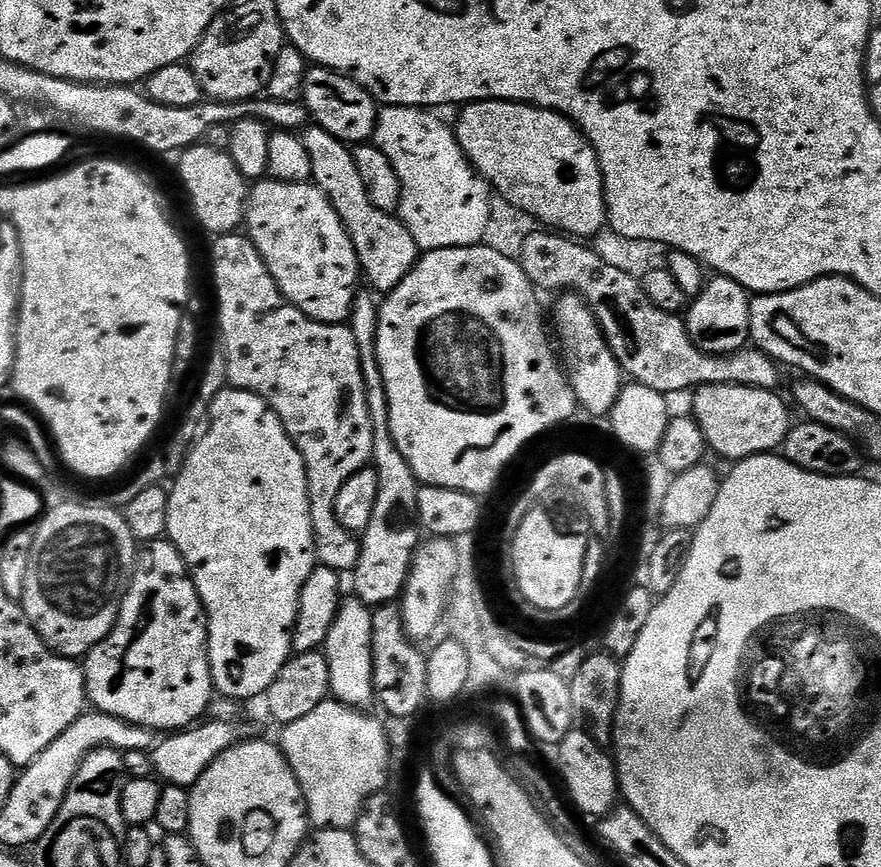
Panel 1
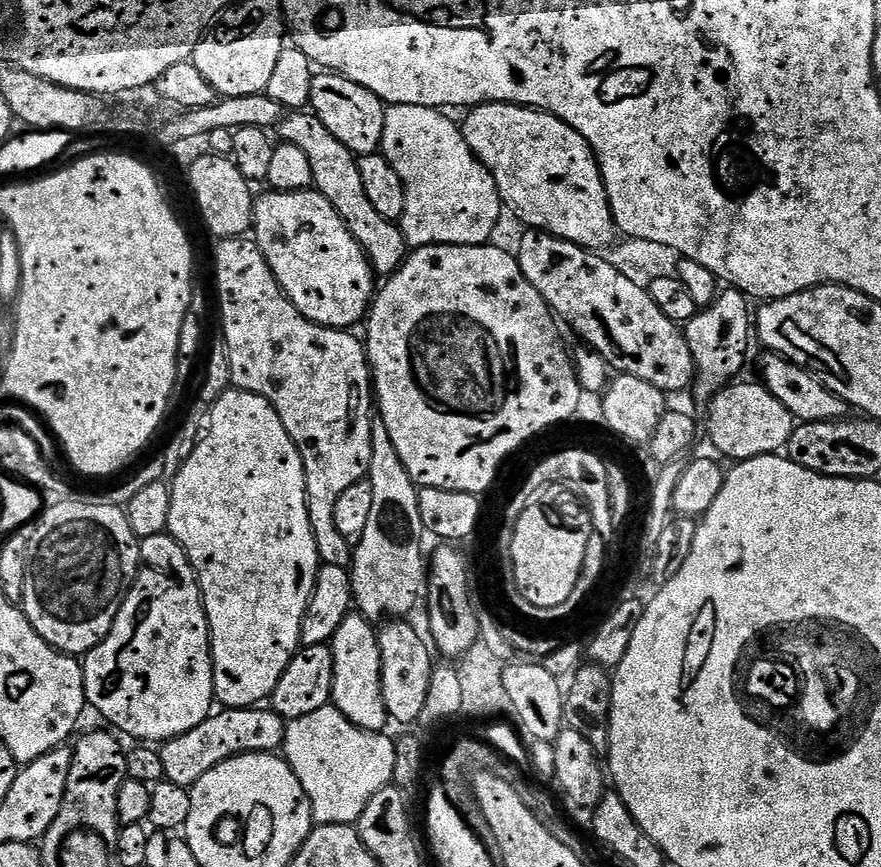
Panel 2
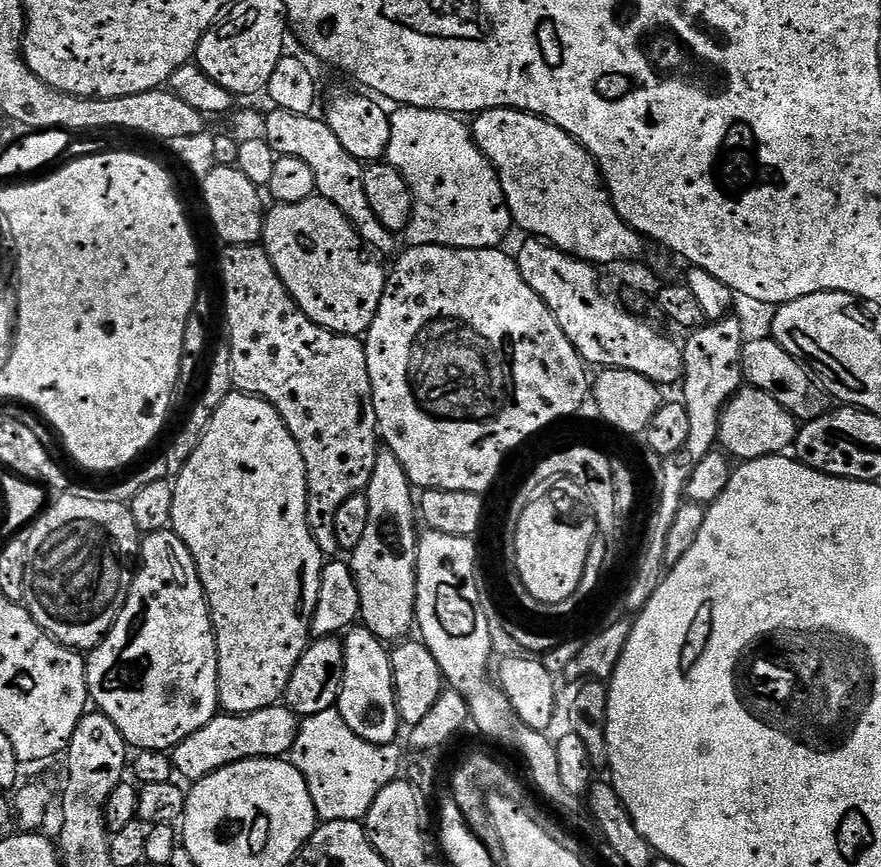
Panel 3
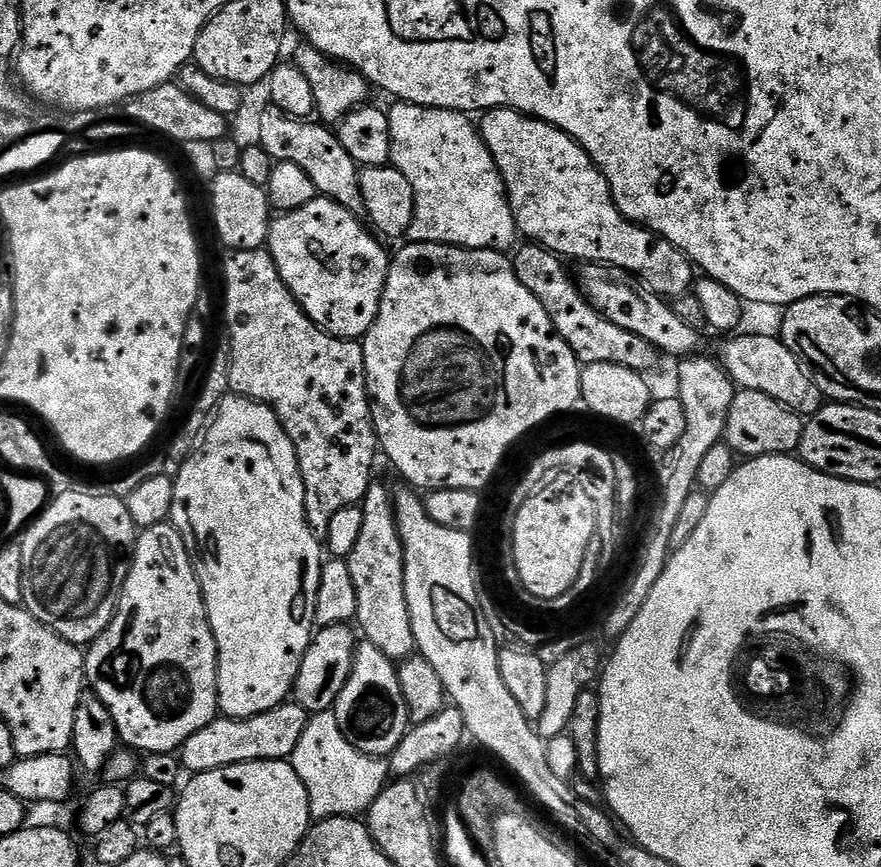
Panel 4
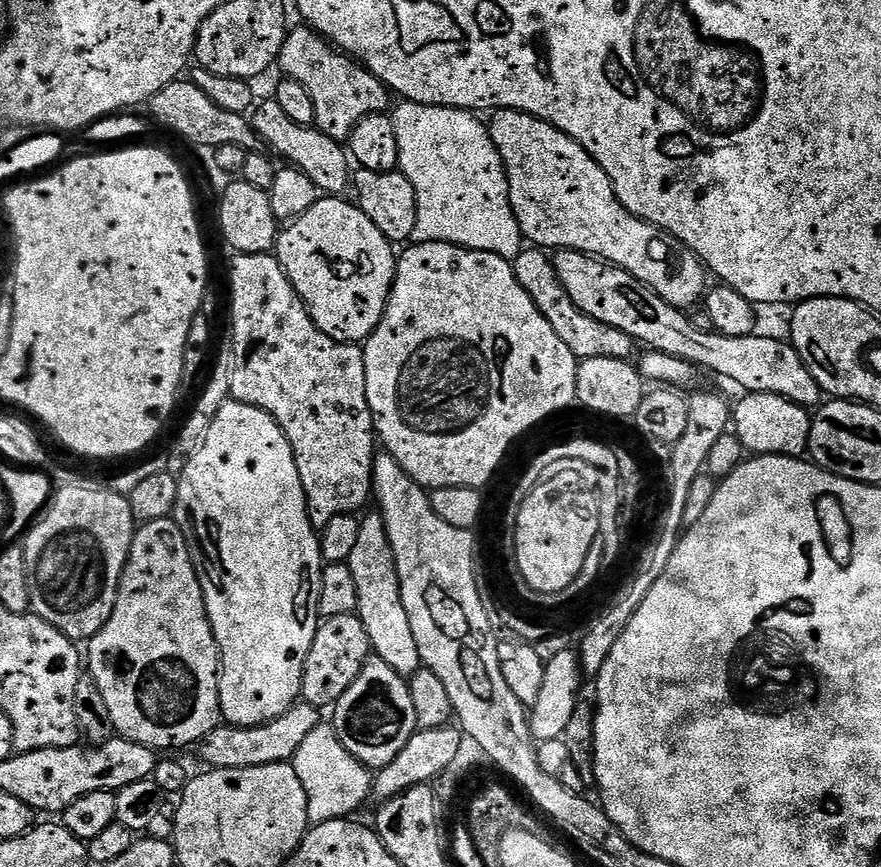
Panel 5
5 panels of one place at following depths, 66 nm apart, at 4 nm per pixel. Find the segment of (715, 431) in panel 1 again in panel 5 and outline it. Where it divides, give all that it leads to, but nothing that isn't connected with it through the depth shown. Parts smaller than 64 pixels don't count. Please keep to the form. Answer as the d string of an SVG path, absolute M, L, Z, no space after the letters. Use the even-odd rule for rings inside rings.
M750 392L741 395L741 400L735 401L732 408L731 427L737 439L740 440L743 451L756 456L794 456L803 457L808 450L810 442L810 426L812 425L812 416L809 409L798 406L778 394L766 394L765 392Z

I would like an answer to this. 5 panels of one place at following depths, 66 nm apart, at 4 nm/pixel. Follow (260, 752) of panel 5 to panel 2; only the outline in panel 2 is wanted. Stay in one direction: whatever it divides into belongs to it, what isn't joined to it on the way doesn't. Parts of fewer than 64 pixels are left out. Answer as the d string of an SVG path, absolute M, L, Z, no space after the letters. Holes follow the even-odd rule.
M271 707L224 708L207 716L202 723L194 726L194 730L164 741L159 749L164 779L191 789L192 785L198 782L198 778L206 774L206 770L230 758L251 752L279 753L284 747L284 735L287 729L286 721L277 712L273 712Z

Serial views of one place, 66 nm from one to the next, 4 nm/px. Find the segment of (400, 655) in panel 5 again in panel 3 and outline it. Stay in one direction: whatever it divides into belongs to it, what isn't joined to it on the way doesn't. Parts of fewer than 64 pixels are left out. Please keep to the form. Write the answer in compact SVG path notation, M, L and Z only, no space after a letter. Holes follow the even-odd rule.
M389 448L377 451L366 495L370 502L366 531L350 554L352 573L358 582L360 620L379 640L400 642L413 635L416 623L418 504L402 462Z

